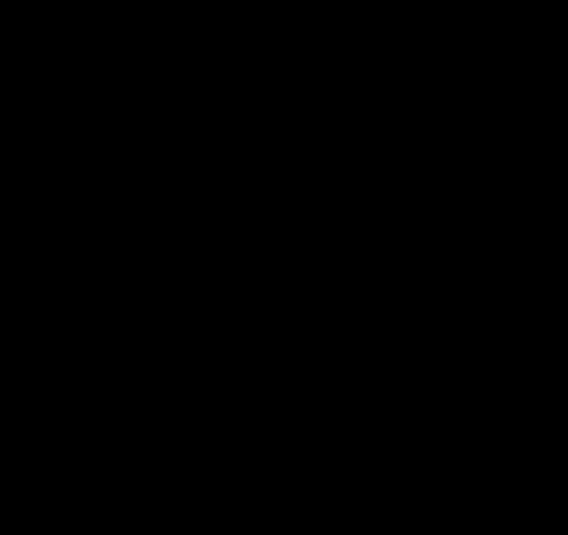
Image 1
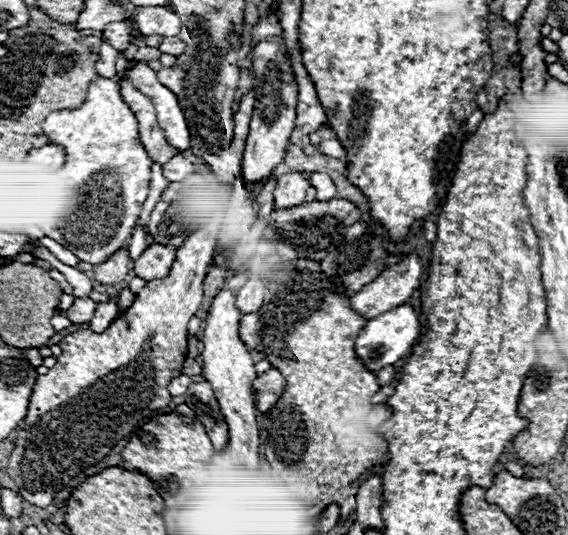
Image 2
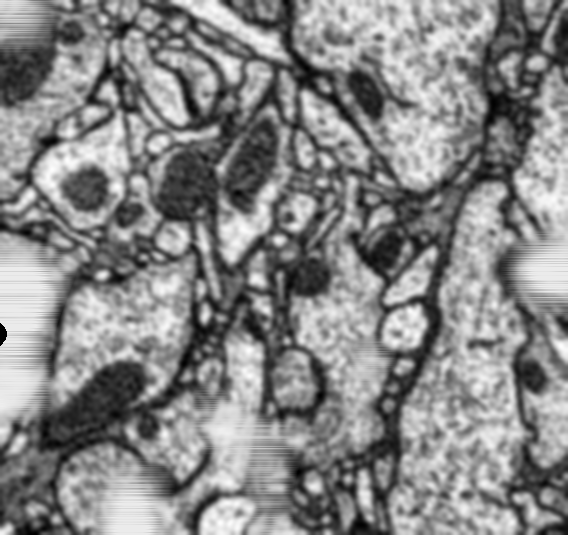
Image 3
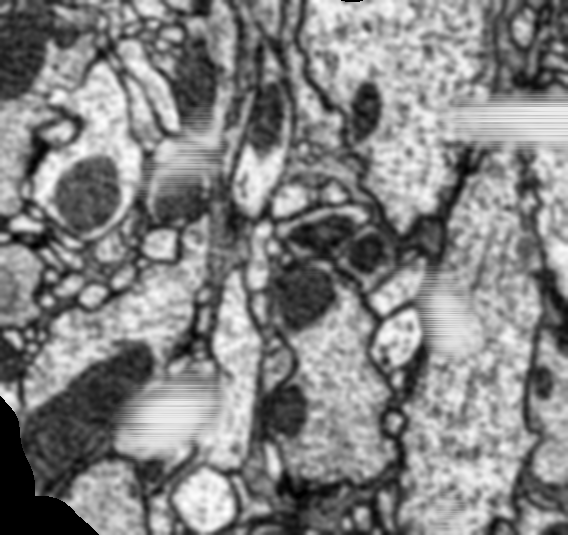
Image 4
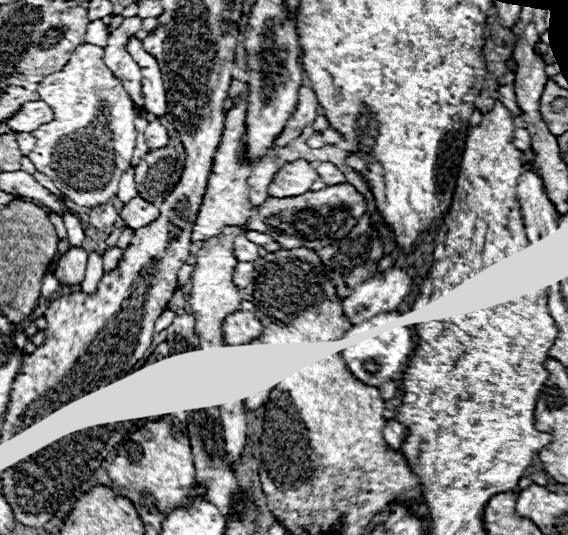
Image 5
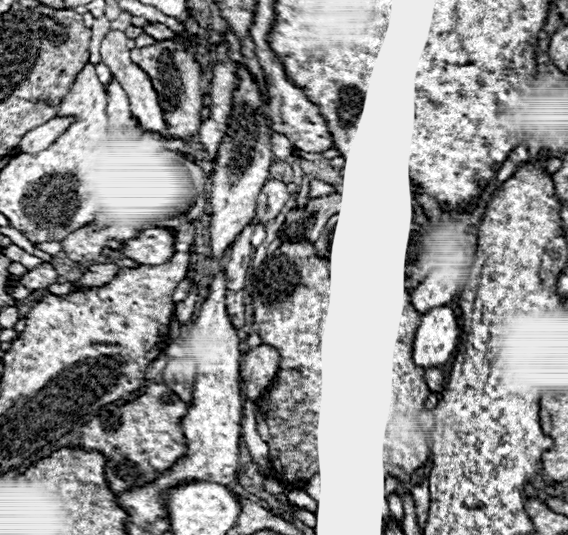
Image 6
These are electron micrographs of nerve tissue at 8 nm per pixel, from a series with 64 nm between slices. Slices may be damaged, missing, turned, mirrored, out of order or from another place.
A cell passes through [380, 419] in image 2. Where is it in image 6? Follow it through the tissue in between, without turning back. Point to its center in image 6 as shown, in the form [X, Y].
[426, 420]

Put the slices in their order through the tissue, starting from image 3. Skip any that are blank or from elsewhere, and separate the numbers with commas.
3, 6, 4, 2, 5

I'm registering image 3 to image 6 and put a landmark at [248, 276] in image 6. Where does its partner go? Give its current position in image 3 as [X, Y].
[272, 279]

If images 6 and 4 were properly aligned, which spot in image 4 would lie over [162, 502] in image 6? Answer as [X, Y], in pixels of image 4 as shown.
[179, 498]

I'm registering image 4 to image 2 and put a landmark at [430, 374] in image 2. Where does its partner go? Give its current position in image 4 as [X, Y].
[436, 382]

